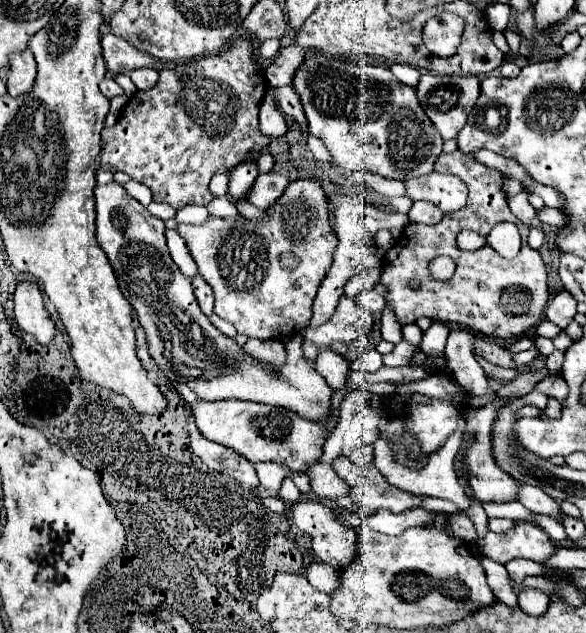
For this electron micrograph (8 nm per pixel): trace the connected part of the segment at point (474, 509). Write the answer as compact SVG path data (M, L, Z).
M476 501L476 505L472 505L470 509L466 509L466 513L468 513L470 519L474 521L474 527L476 527L478 535L484 535L484 533L488 531L488 517L486 517L486 513L482 511L482 505L478 505L478 501Z

